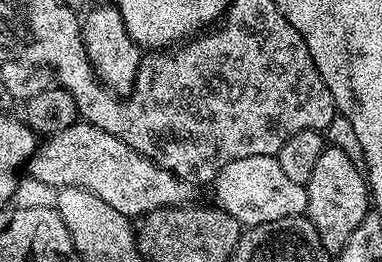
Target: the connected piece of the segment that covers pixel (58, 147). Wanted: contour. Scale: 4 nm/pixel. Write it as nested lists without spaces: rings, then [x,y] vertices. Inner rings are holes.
[[[77,120],[66,131],[51,134],[45,141],[48,142],[39,146],[30,162],[30,176],[58,190],[78,187],[90,191],[126,218],[143,219],[147,213],[186,205],[193,200],[194,187],[190,182],[158,167],[146,155],[134,151],[134,147],[122,143],[122,139],[87,121]]]

